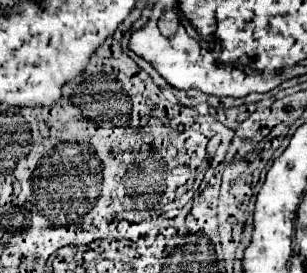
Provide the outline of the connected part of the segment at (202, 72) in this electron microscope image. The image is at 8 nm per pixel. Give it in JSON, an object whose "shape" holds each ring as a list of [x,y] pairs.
{"shape":[[[149,20],[144,27],[132,33],[130,50],[142,56],[144,60],[152,62],[154,68],[160,72],[160,76],[178,90],[200,90],[212,96],[234,96],[234,98],[244,98],[253,92],[267,92],[265,74],[258,74],[252,70],[246,72],[230,64],[218,64],[212,58],[210,50],[204,50],[200,40],[192,38],[184,25],[179,27],[174,38],[165,38],[160,33],[157,22]]]}

